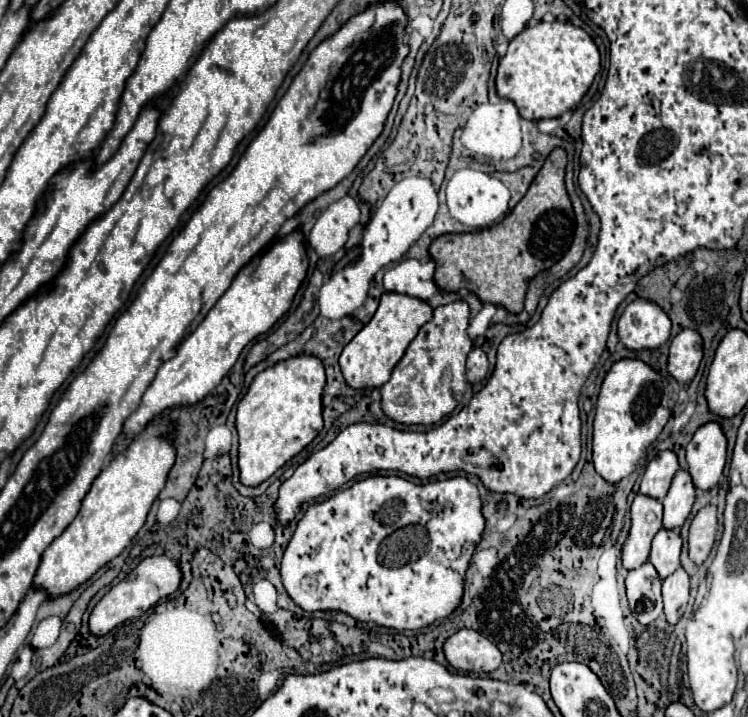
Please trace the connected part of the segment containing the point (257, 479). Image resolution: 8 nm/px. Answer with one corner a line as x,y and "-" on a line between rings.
298,355
258,373
246,395
238,401
238,469
240,483
256,487
274,475
286,461
298,455
324,427
322,389
324,365
312,355

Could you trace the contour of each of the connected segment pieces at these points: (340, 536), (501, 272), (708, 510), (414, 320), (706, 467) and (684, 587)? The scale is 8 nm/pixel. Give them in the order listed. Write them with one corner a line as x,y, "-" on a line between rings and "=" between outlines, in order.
380,475
366,477
366,479
356,481
352,487
342,489
340,493
322,501
320,505
314,503
306,511
306,515
300,519
300,523
296,527
296,533
294,533
290,545
284,551
282,583
284,583
284,589
290,595
290,599
308,613
312,613
312,611
344,611
362,623
372,621
376,625
394,627
398,631
422,629
422,627
434,623
436,619
448,617
460,605
460,599
464,593
464,573
470,565
476,545
482,539
482,531
484,531
484,517
482,517
480,495
478,495
478,489
466,477
452,477
452,479
434,481
434,483
426,483
426,485
414,485
414,483
410,483
402,477
394,477
394,475
392,477
380,477
=
554,149
534,177
528,193
500,223
474,233
436,237
428,249
436,263
436,287
440,291
468,289
484,303
504,307
508,313
520,313
528,281
558,263
574,239
576,221
564,185
566,161
566,151
=
706,505
692,519
688,533
688,555
696,565
702,565
710,555
716,539
716,527
718,527
718,517
714,505
=
384,293
374,317
354,335
354,339
340,353
340,369
346,383
352,389
378,389
392,373
392,367
402,359
408,343
416,337
416,331
432,317
432,307
416,297
402,293
=
718,423
702,425
686,447
688,473
696,489
710,491
718,485
726,465
726,437
=
680,567
672,575
668,575
662,583
662,599
664,599
664,615
670,625
676,625
682,617
690,595
690,577

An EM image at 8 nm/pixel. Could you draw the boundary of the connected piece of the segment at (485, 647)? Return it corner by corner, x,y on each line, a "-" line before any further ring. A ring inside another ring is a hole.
460,629
444,641
446,661
458,671
490,673
502,663
498,647
472,629

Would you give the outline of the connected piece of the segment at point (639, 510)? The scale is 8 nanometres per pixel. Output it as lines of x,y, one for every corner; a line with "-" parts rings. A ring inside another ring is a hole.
636,495
630,507
630,533
622,547
624,569
638,569
648,561
648,551
654,535
662,529
662,507
658,499

